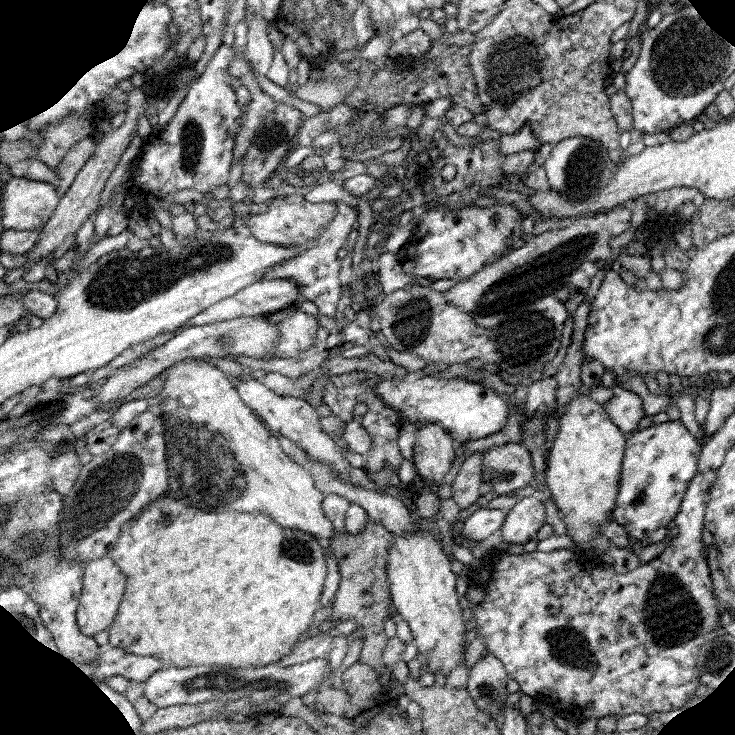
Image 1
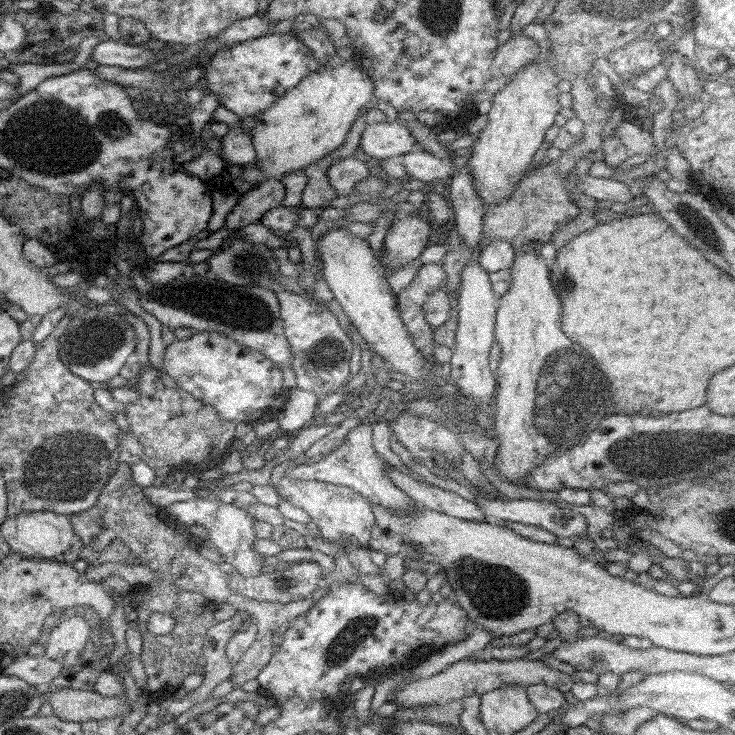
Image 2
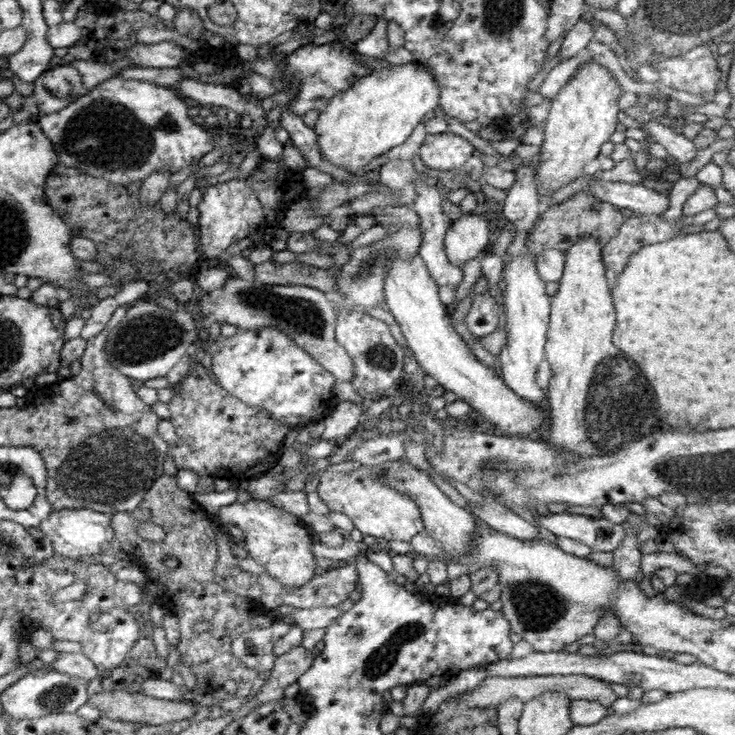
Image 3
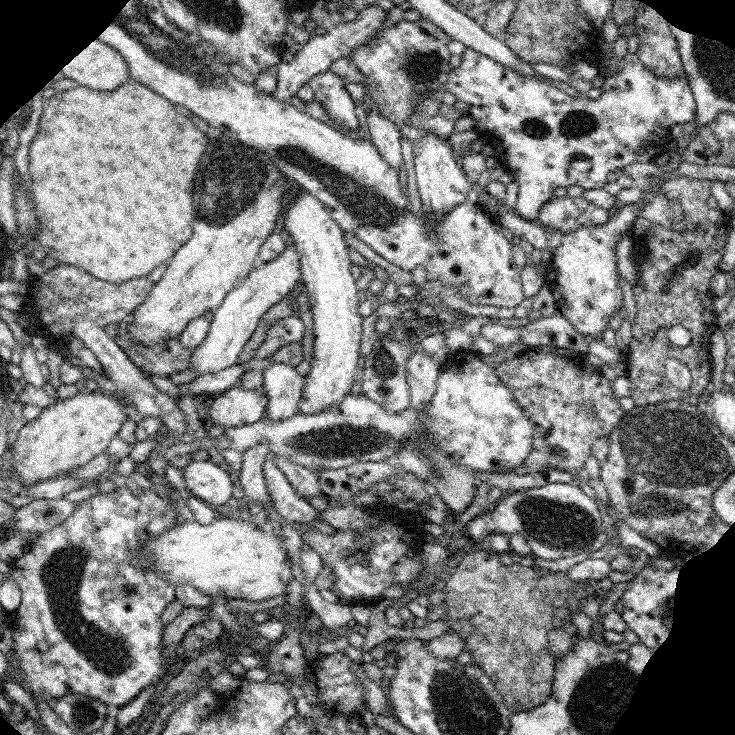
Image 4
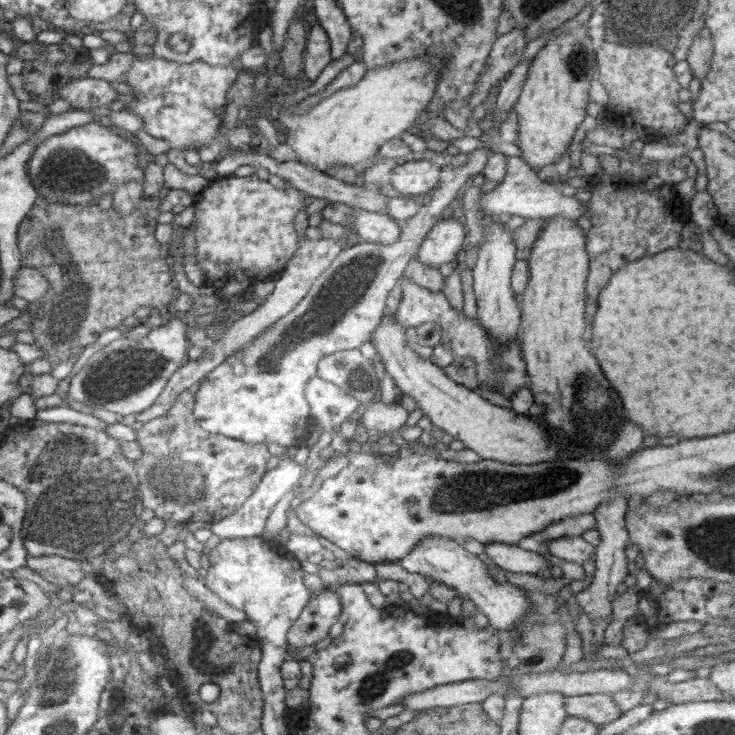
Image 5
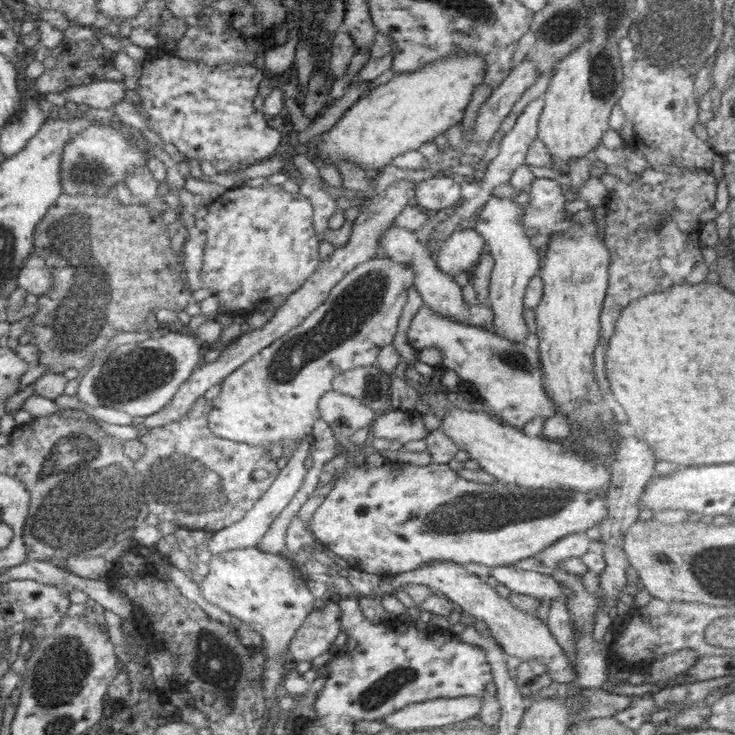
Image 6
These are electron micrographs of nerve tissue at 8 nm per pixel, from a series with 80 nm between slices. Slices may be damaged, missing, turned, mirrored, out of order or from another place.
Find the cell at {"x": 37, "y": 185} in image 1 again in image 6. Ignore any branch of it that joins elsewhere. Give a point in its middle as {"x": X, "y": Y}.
{"x": 545, "y": 724}

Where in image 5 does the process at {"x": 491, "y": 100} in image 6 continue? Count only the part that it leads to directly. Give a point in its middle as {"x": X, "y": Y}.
{"x": 507, "y": 50}

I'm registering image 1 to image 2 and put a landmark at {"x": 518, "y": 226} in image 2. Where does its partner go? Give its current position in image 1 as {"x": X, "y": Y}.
{"x": 365, "y": 555}

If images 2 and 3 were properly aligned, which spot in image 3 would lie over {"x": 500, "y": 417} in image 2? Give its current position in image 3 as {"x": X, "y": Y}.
{"x": 548, "y": 429}

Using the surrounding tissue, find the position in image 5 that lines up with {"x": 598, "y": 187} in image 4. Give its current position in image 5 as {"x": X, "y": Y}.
{"x": 312, "y": 655}

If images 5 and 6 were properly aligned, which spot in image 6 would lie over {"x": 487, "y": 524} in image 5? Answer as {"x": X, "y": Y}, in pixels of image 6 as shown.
{"x": 492, "y": 542}

